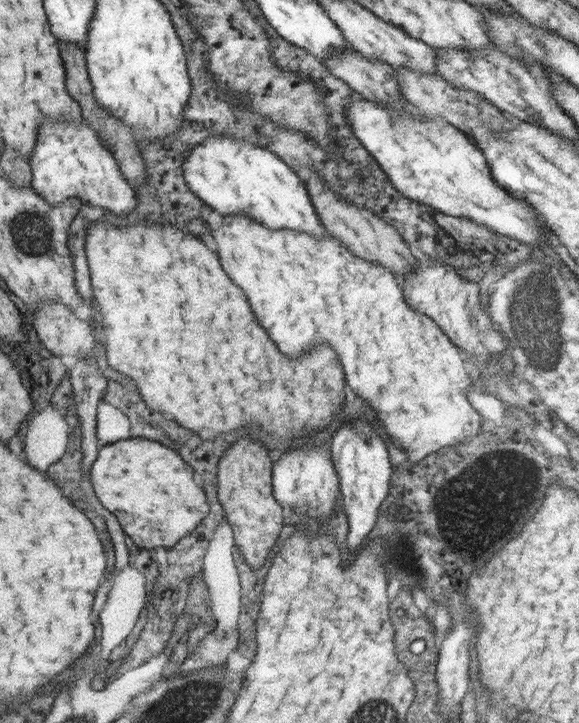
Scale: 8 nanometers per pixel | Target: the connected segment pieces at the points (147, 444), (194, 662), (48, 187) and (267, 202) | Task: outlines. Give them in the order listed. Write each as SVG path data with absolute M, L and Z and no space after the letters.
M136 437L118 442L103 443L96 461L96 490L104 504L116 514L120 524L124 524L124 532L136 542L136 546L144 550L175 547L180 538L192 534L192 530L200 524L200 520L209 512L202 488L194 482L192 467L180 458L178 451L166 448L158 442Z
M238 626L224 635L214 635L214 632L207 633L206 637L194 647L192 655L189 655L181 664L178 672L186 675L190 671L200 671L212 665L224 665L228 654L236 650L238 644Z
M88 119L82 121L46 121L40 129L31 165L34 170L34 187L52 205L80 197L84 203L104 207L116 215L132 215L136 210L136 194L120 172L116 153L104 143L99 132Z
M210 136L206 142L190 149L182 170L188 188L222 216L244 213L264 223L268 229L302 231L314 237L326 235L304 182L286 166L284 159L266 147L260 148L231 136Z

